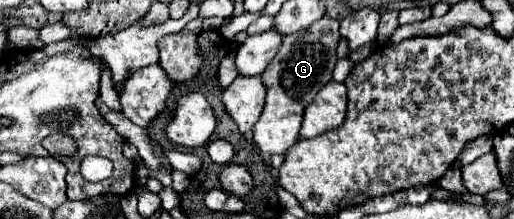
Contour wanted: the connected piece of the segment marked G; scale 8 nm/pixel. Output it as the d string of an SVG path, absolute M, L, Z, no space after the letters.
M321 17L301 35L293 33L283 39L277 57L263 71L263 81L267 87L265 109L261 119L253 129L253 141L263 151L263 155L285 155L289 147L299 141L299 127L303 121L305 107L315 99L317 91L331 81L333 65L337 63L337 41L339 41L339 21L331 17Z

